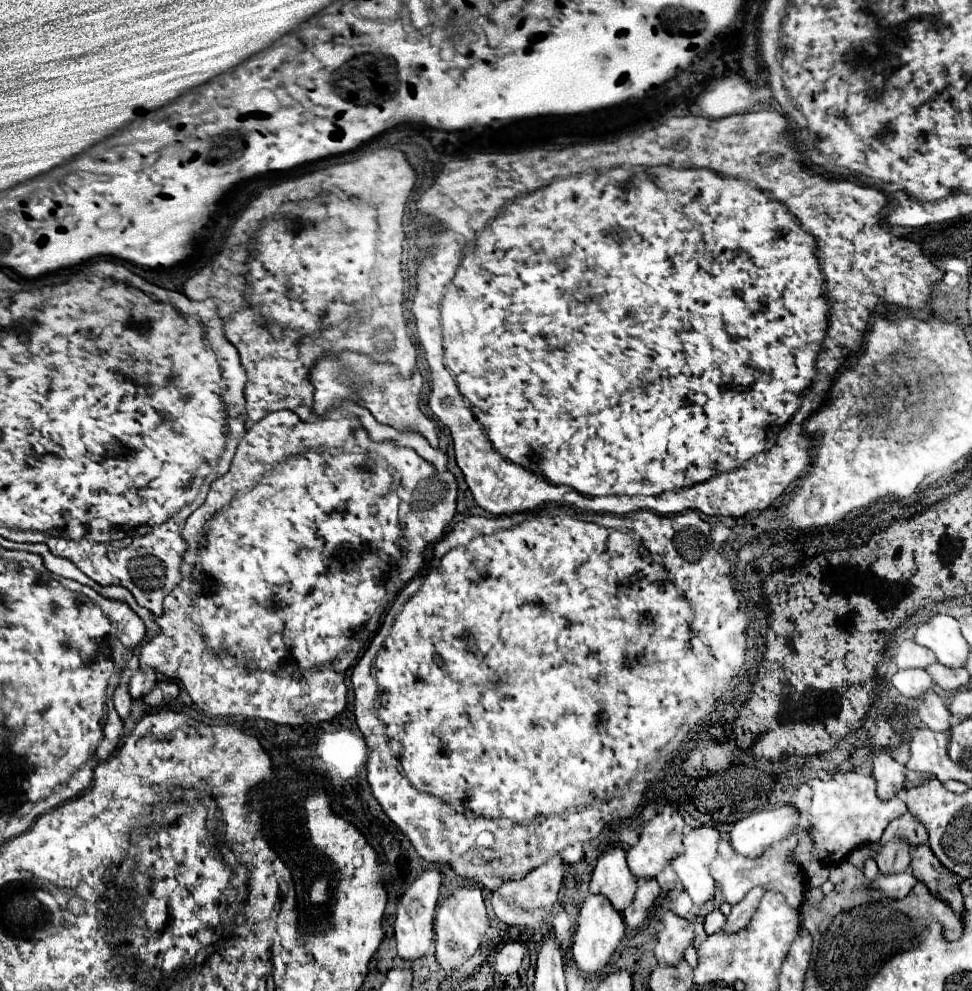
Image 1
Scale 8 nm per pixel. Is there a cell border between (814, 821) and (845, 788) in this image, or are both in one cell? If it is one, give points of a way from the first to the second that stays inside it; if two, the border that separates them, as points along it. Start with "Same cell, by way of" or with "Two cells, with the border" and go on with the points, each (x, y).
Same cell, by way of (826, 819)

